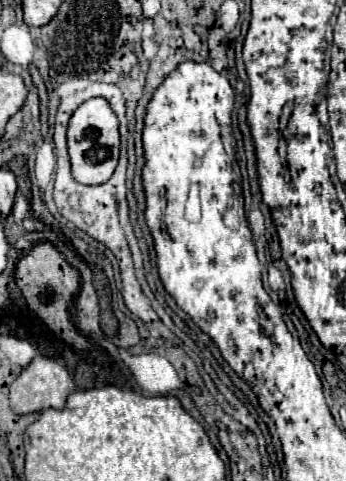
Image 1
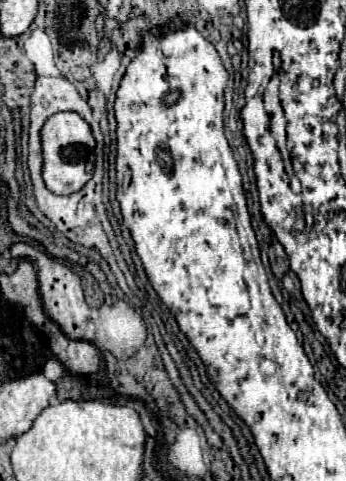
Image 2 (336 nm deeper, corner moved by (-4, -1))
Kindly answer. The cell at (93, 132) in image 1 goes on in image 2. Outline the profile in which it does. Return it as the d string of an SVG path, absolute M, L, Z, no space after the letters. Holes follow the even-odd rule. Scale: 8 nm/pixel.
M59 112L53 114L43 130L43 180L47 188L55 194L73 194L79 192L93 176L95 170L95 138L91 126L75 112Z

